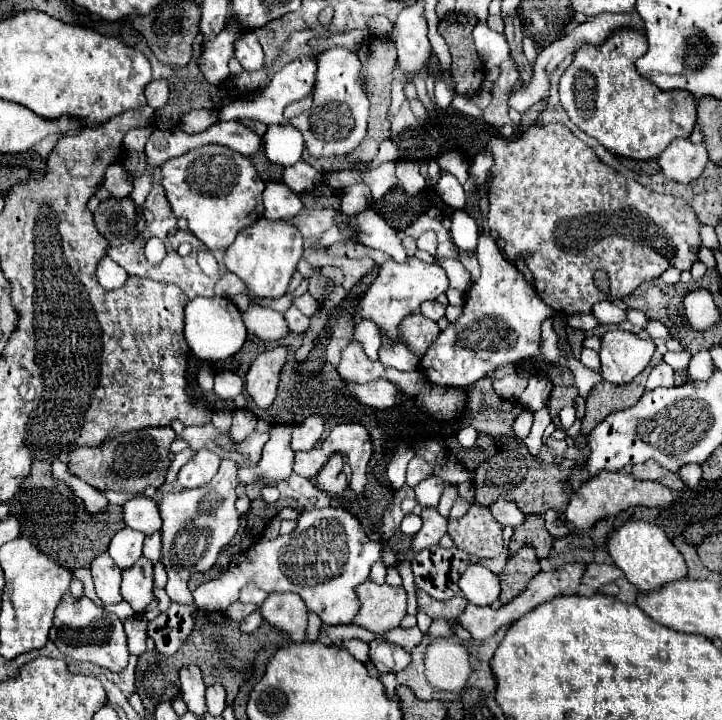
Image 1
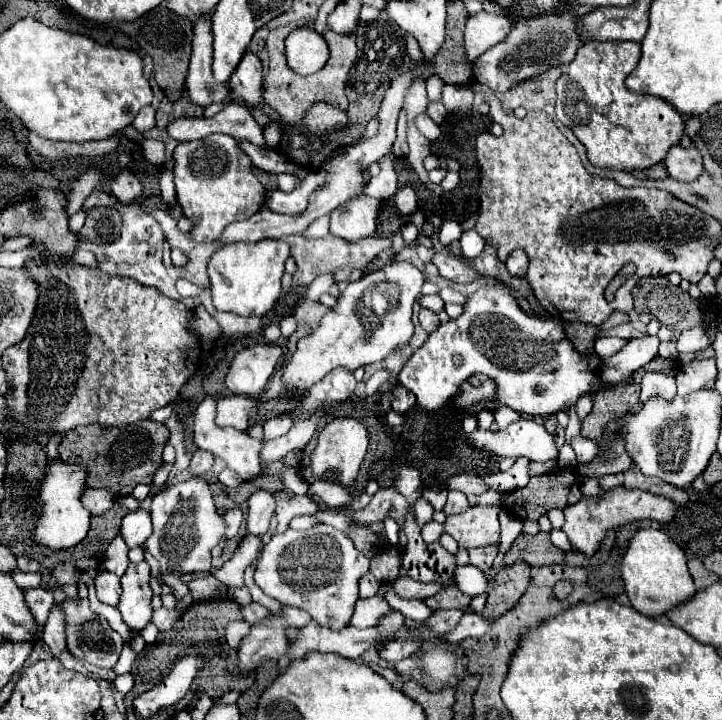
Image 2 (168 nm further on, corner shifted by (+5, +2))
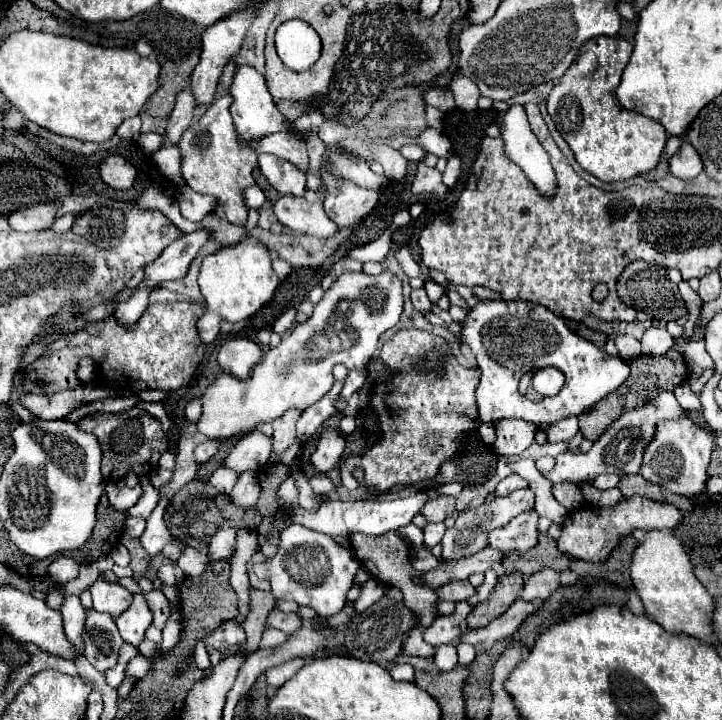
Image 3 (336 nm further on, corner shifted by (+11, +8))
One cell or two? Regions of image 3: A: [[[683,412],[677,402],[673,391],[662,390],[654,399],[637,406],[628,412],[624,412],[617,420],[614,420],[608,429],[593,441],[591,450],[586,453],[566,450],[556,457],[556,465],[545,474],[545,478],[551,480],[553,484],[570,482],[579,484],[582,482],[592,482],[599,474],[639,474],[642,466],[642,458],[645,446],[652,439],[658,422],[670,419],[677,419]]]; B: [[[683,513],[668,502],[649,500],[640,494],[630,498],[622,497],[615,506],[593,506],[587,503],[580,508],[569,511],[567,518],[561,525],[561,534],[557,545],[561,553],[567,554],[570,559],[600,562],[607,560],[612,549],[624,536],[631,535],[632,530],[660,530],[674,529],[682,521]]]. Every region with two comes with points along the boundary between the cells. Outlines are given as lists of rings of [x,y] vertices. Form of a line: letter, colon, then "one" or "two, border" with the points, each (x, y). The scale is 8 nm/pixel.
A: one
B: one

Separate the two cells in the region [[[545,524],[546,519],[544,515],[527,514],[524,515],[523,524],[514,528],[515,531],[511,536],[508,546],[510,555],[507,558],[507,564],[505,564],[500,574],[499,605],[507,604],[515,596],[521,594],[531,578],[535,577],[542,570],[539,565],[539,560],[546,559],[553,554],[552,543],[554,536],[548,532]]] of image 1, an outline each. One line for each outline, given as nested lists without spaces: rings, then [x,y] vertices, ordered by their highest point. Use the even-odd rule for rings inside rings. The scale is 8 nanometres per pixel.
[[[527,514],[524,515],[524,522],[515,527],[515,531],[509,542],[510,555],[518,552],[523,545],[530,545],[535,548],[538,559],[550,557],[553,554],[552,536],[546,527],[544,515]]]
[[[523,545],[518,552],[509,555],[500,574],[499,605],[507,604],[525,590],[531,578],[542,570],[539,560],[535,548],[530,545]]]

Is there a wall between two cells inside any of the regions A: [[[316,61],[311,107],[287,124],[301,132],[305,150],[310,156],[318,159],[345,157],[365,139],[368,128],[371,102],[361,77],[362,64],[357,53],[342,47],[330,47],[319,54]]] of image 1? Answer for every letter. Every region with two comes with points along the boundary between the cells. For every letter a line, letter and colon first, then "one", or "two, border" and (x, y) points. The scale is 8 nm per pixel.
A: one

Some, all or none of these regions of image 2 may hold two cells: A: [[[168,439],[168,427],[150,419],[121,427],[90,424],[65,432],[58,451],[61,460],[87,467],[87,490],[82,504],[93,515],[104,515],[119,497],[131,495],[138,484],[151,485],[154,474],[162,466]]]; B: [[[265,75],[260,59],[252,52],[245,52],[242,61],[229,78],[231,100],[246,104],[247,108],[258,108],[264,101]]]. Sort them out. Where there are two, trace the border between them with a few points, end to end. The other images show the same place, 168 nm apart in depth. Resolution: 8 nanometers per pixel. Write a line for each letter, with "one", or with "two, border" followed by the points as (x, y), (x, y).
A: two, border (87, 488), (105, 488), (116, 499)
B: one

